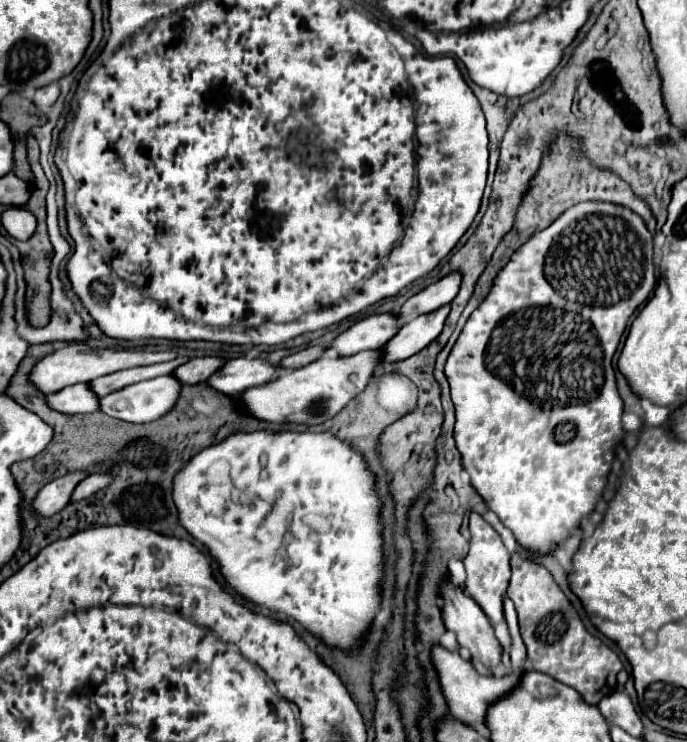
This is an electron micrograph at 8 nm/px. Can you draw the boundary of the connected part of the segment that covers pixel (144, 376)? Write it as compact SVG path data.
M177 357L169 363L161 363L161 365L147 365L147 367L135 367L135 369L125 369L125 371L117 371L111 375L103 375L99 379L91 381L91 391L95 391L95 395L101 399L113 391L119 391L127 385L139 383L139 381L147 381L147 379L155 379L159 375L171 375L171 371L179 365L185 363L187 357Z

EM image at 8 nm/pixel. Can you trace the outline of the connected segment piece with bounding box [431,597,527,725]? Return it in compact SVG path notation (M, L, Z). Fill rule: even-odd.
M507 597L504 598L503 603L504 617L509 635L511 635L511 673L509 675L503 675L503 677L481 675L481 673L475 671L475 667L469 661L463 661L457 651L449 651L443 645L433 645L433 649L431 649L431 661L433 661L433 667L437 671L437 679L439 679L439 685L441 685L441 693L445 697L445 701L447 701L449 713L455 719L459 719L463 723L469 723L469 725L471 723L485 723L489 703L499 699L507 691L511 691L511 687L515 687L515 683L519 681L519 677L523 673L523 665L525 665L525 659L527 659L515 606Z

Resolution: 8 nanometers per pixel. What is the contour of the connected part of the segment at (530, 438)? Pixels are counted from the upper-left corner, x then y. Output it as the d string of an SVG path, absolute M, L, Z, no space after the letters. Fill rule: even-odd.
M585 201L571 209L567 209L559 219L555 219L547 229L535 233L519 251L515 251L509 263L497 273L493 287L485 301L471 313L467 319L465 329L461 331L457 343L451 349L451 355L445 365L445 375L451 387L451 399L455 405L455 441L461 453L461 461L471 475L471 485L483 497L485 505L501 519L505 527L515 533L515 539L539 553L549 553L553 543L563 541L571 529L577 529L579 519L587 517L595 503L599 501L605 477L609 473L613 461L613 449L617 443L623 441L623 427L621 427L621 413L623 401L617 393L615 373L611 367L613 353L621 341L621 335L627 327L629 317L635 309L649 297L651 289L655 287L655 271L653 271L653 237L645 225L645 221L627 207L615 203L601 203L601 201ZM579 215L587 217L591 223L579 223Z

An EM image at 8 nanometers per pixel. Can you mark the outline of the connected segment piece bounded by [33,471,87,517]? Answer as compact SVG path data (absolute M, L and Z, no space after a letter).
M79 471L79 473L71 473L71 475L65 475L65 477L59 477L55 481L49 481L37 493L37 497L33 501L33 511L41 517L51 517L51 515L59 513L69 503L71 491L77 487L79 479L85 479L85 477L87 475L83 475Z

